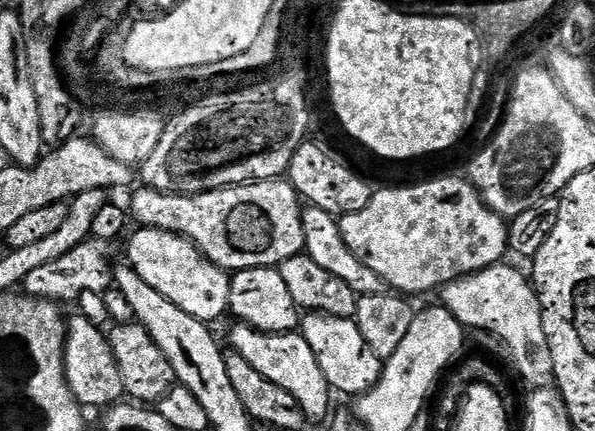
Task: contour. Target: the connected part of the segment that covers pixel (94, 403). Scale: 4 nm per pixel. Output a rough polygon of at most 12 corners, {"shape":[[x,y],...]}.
{"shape":[[66,328],[66,383],[83,408],[126,395],[107,332]]}

